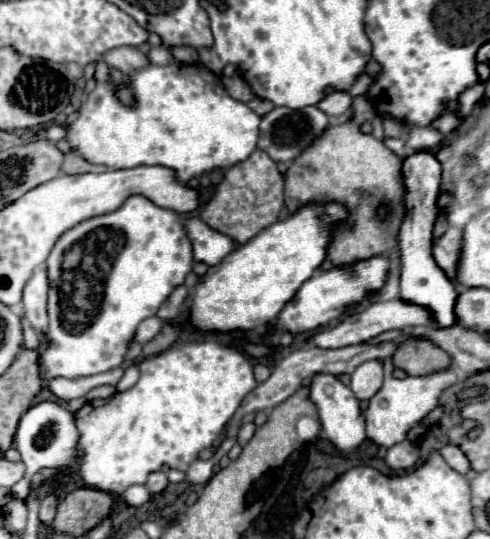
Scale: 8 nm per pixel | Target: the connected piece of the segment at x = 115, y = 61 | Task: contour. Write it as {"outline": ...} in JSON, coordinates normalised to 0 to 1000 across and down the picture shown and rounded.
{"outline":[[[245,85],[245,89],[220,93],[220,96],[212,100],[212,115],[216,115],[224,126],[245,130],[245,134],[253,134],[253,137],[261,137],[261,134],[269,134],[269,130],[282,130],[282,126],[290,126],[290,122],[302,119],[298,104],[294,104],[286,93],[269,89],[269,85]]]}

